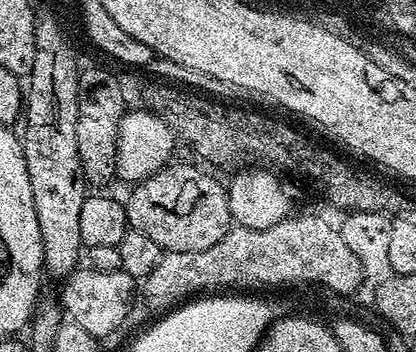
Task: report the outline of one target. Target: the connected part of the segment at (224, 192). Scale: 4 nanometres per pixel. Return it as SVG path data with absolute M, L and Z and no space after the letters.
M169 162L161 171L155 171L141 179L131 188L132 191L126 198L124 208L128 214L129 228L138 233L146 233L158 246L161 252L173 251L174 253L198 253L201 249L210 249L210 245L218 245L222 237L232 230L234 220L230 211L227 186L219 183L212 175L191 167L188 163Z

